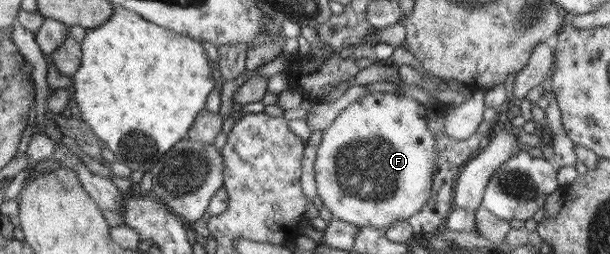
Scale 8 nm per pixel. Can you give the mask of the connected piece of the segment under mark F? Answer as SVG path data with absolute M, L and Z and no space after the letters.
M395 90L370 92L352 102L323 131L314 162L316 177L311 192L321 196L323 206L334 218L358 227L386 230L396 220L407 220L418 214L432 196L432 184L439 164L437 136L429 130L428 118L424 105Z

